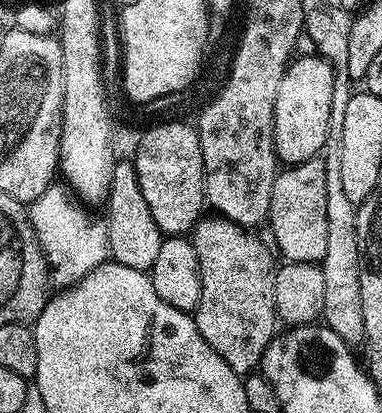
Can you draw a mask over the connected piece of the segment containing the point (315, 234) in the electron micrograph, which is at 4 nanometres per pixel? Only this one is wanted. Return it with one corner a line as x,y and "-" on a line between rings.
315,157
279,170
272,185
269,227
274,234
273,246
283,260
321,264
324,248
328,246
328,189
324,189
322,158

